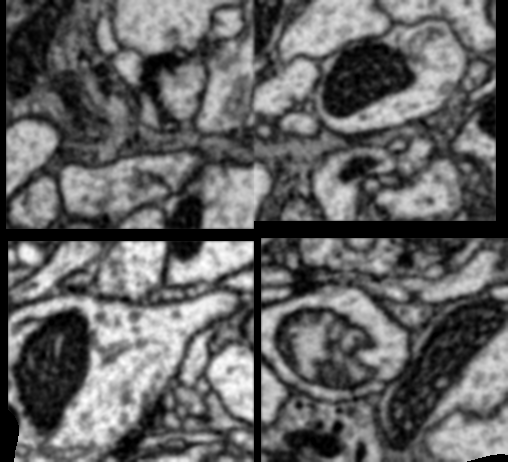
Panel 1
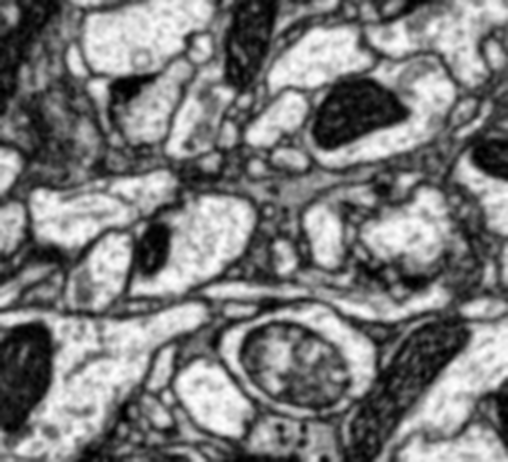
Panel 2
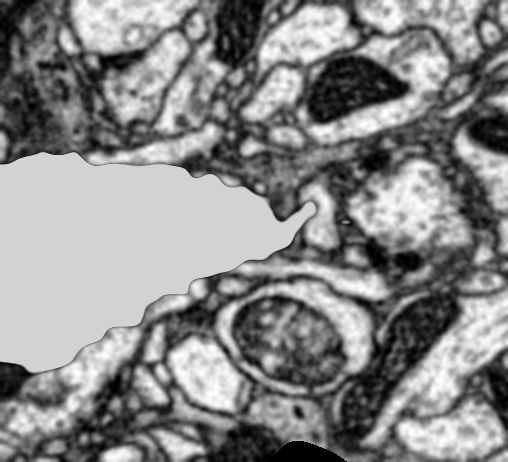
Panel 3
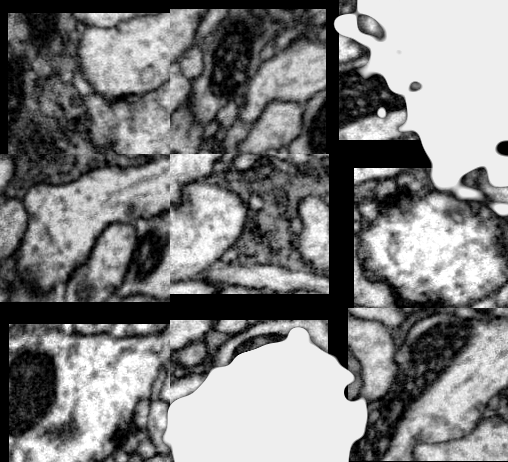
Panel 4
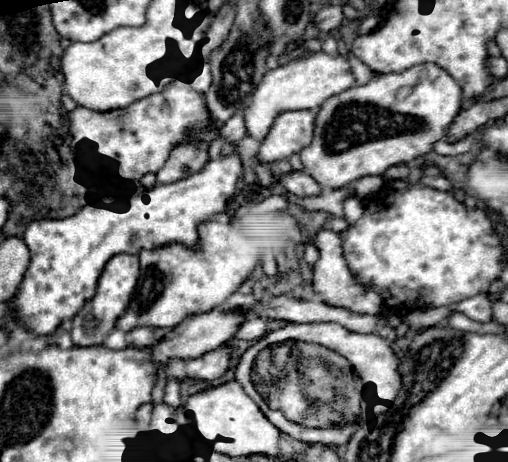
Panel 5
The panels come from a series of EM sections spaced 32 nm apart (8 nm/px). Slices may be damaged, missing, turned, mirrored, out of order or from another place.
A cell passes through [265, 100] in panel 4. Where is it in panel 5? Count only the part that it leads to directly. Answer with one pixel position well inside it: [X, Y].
[304, 84]

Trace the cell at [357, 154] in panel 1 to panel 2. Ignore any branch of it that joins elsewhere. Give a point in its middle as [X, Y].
[324, 221]

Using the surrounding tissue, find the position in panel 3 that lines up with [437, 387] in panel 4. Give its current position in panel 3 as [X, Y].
[420, 364]

